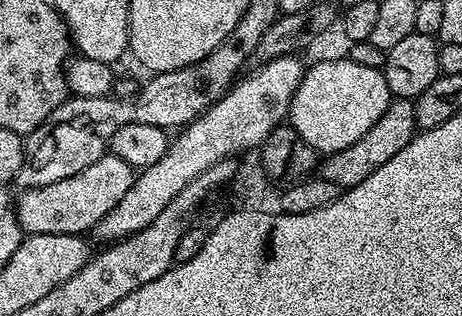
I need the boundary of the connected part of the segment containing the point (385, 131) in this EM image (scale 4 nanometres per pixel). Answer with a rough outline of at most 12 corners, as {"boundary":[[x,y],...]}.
{"boundary":[[392,100],[357,143],[318,162],[340,191],[365,183],[416,132],[414,100]]}

